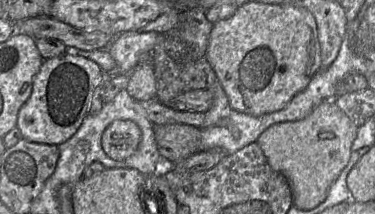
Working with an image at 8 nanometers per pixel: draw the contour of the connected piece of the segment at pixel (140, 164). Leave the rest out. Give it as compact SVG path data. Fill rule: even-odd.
M139 115L138 122L135 123L141 130L141 141L137 150L129 158L124 160L125 168L133 168L148 177L160 172L163 161L158 153L154 138L154 125L145 115Z

